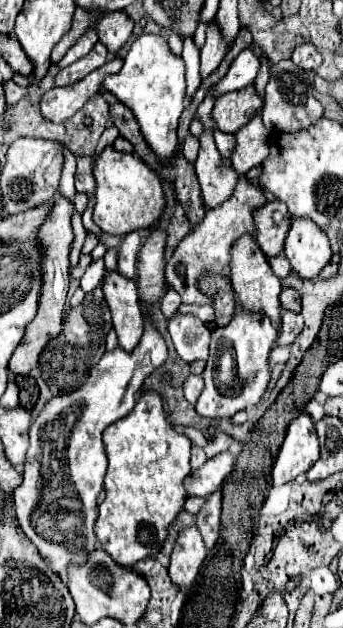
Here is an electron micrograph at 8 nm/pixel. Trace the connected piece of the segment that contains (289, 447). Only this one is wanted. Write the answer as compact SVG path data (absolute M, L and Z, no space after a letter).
M301 413L289 423L277 459L273 461L271 469L273 485L289 483L297 475L307 473L307 469L317 459L319 459L319 441L315 425L307 413Z

